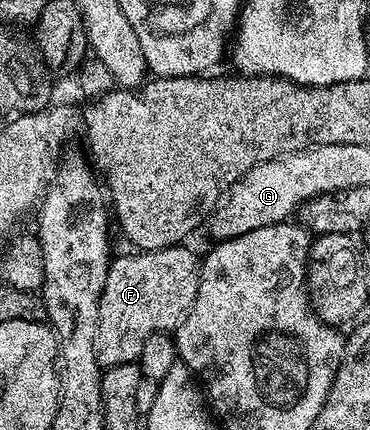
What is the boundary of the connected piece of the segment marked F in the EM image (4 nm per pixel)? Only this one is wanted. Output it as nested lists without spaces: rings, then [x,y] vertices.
[[[181,244],[155,252],[137,250],[133,254],[115,256],[109,263],[105,284],[99,300],[99,318],[105,318],[109,328],[123,334],[123,348],[139,344],[153,333],[172,331],[183,313],[195,299],[198,279],[183,280],[187,272],[197,272],[197,258]]]

